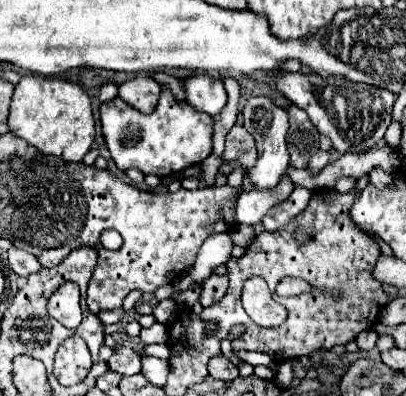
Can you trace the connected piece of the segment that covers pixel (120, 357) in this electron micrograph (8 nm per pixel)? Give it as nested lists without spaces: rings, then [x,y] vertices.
[[[122,346],[122,348],[114,350],[114,354],[108,360],[108,366],[110,366],[110,370],[114,370],[122,376],[132,376],[142,370],[142,356],[136,350]]]

